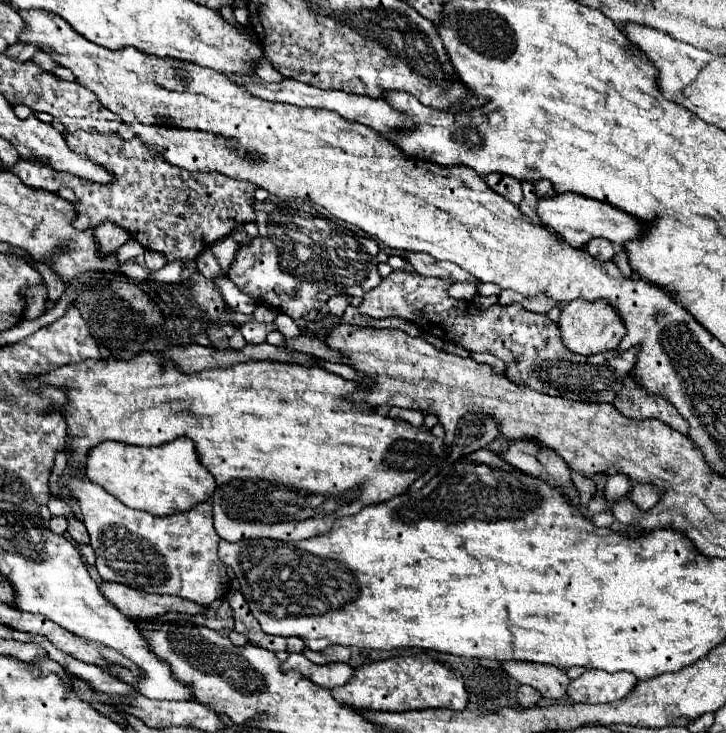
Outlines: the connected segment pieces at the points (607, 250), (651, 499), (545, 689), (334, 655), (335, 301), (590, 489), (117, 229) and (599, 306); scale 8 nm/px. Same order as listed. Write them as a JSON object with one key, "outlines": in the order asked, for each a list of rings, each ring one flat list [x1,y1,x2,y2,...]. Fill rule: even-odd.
{"outlines":[[[603,238,591,240,591,242,585,246,585,250,587,250,593,258,599,258,599,260,613,260,613,256,615,256,615,250,613,250,611,242,607,242,607,240,603,240]],[[637,486,631,492,631,500,641,510,649,510,659,500,659,490,655,490,655,486]],[[503,662,503,670,511,678,521,684,529,684,551,700,561,700,567,694,567,684,571,682,563,670,553,666,533,666,531,662]],[[327,646,327,648,321,650,321,652,305,650,303,654,305,654,311,662,315,662,315,664,329,664,329,662,349,662,351,650,349,650,349,648,343,648,343,646]],[[331,296,327,300,327,304,329,304,329,310,333,316,341,316,343,310,349,306,349,298,347,296]],[[571,469,570,472,573,483,579,492,580,504,583,508,586,508,588,502,597,491,597,487,591,479,581,476,579,473]],[[103,222,103,226,97,226,93,230,93,236,99,246,101,256,115,254,123,244,127,244,131,240,127,230,123,230,121,226,115,226,113,222]],[[583,300,569,302,561,308,557,326,561,330,561,340,565,348,581,356,615,350,623,338,623,322,619,322,619,318,615,318,615,310,611,310,611,306,603,306,603,302,595,302,595,306,587,306]]]}

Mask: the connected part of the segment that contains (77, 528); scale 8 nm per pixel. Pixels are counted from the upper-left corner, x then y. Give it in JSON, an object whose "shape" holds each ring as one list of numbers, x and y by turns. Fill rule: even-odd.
{"shape":[[69,518,69,528,67,532,71,534,71,538,77,542,77,544,89,544,89,534,85,530,85,526,77,520,77,518]]}

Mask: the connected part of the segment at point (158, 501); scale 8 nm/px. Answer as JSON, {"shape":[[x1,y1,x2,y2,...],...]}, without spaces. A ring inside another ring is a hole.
{"shape":[[177,438,155,448,137,448,127,444,99,444,87,456,85,476,103,486,109,494,129,508,145,510,155,516,173,516,203,504,215,490,215,478,199,464,195,446,189,438]]}

